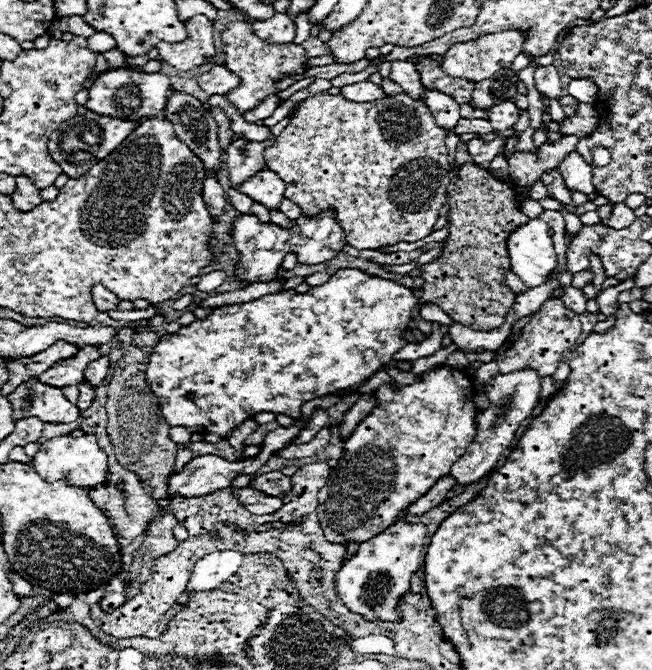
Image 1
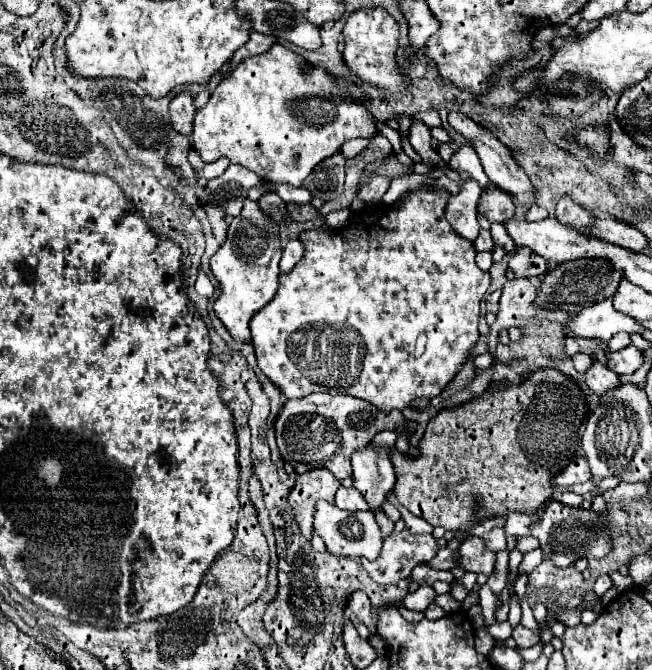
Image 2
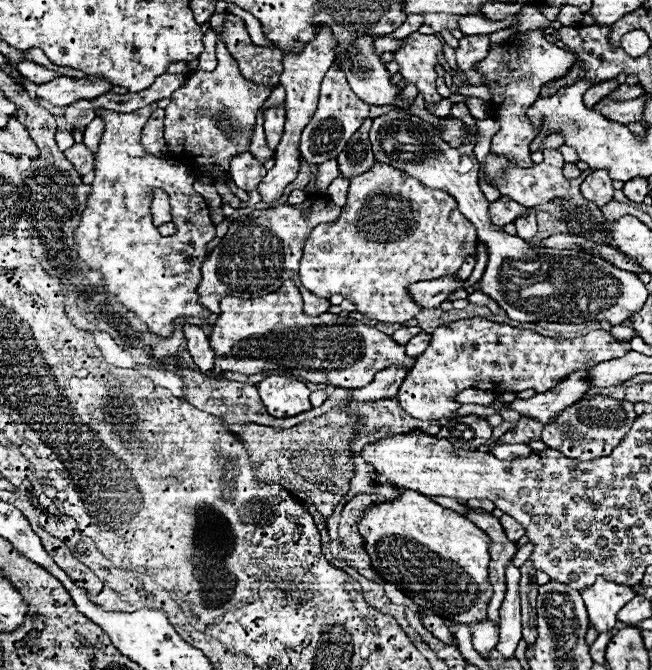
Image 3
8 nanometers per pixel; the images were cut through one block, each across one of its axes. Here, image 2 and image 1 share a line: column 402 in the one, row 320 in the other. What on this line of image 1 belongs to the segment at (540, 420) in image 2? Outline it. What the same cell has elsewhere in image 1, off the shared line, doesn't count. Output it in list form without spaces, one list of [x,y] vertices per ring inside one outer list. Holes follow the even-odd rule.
[[[466,142],[456,148],[454,160],[456,182],[448,192],[448,202],[442,214],[448,216],[448,238],[444,250],[436,260],[422,264],[422,300],[424,304],[438,304],[454,322],[464,322],[472,330],[494,330],[506,322],[516,294],[506,286],[506,272],[510,272],[510,256],[506,248],[508,234],[528,222],[516,204],[516,186],[502,182],[490,170],[474,164]]]

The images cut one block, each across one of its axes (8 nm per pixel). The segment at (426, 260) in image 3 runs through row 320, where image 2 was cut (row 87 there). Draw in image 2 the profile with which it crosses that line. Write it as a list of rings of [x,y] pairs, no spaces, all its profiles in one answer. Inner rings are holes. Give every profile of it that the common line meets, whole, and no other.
[[[384,8],[356,10],[346,18],[344,24],[344,58],[356,76],[376,84],[388,92],[402,92],[408,88],[406,76],[400,74],[394,54],[398,48],[398,24]]]

